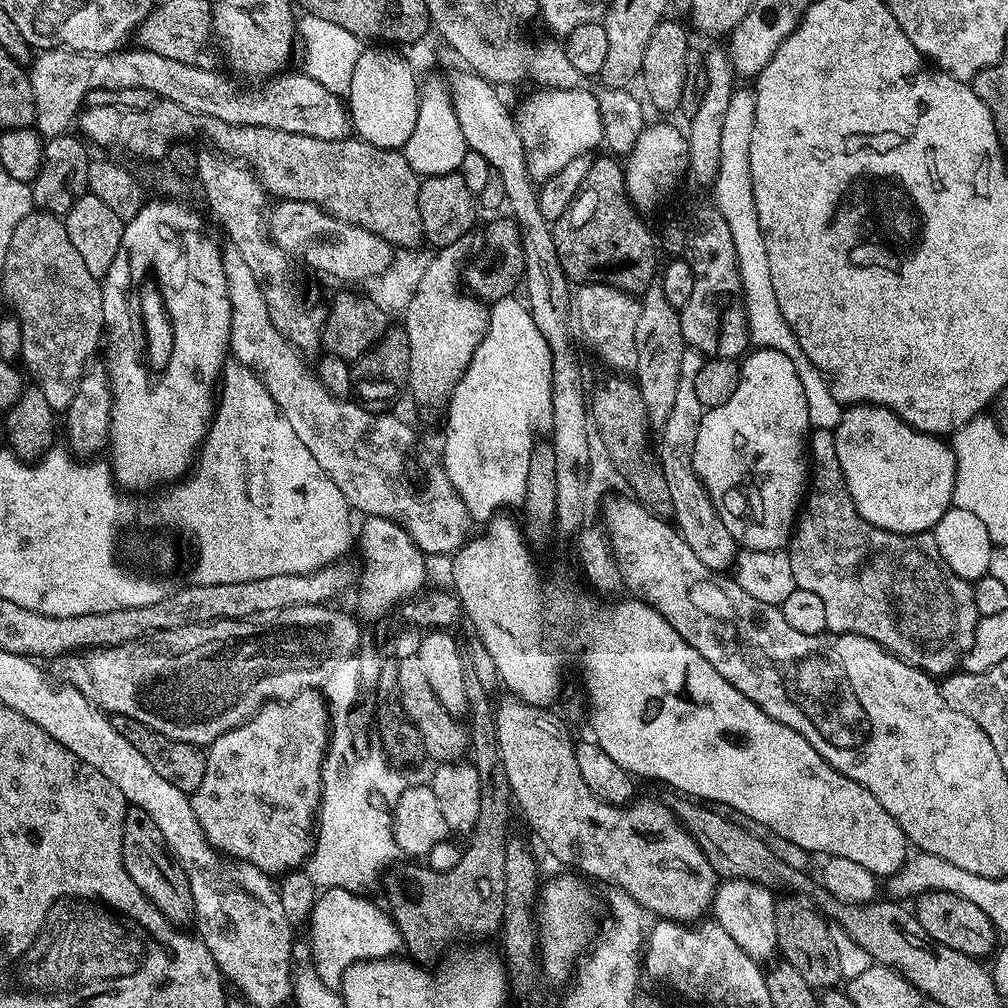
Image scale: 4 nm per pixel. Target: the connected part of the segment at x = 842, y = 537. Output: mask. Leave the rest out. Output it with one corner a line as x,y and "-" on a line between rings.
815,429
810,436
810,479
806,485
807,495
800,509
800,514
794,529
794,535
786,549
786,554
790,558
790,570
794,574
794,582
802,590
810,590
810,594
818,594
822,601
822,607
826,610
826,622
829,632
849,632
855,636
865,636
874,642
878,642
889,652
907,661
908,664
915,665
916,668
923,669
934,678
943,678
957,667
962,655
971,649
976,637
976,623
980,621
978,610
974,606
974,590
969,581
963,580
938,554
938,542
931,531
927,532
887,532
881,528
874,528
854,506
854,498
850,498
850,490
844,481
842,470
838,466
838,450
836,449
836,434
833,430

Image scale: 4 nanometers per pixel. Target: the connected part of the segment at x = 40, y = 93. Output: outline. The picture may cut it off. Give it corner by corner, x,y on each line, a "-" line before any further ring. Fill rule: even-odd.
128,47
115,52
76,52
72,48
37,51
28,73
30,86
34,90
36,131
45,138
65,135
71,129
68,128
71,124
73,127
90,90
141,88
150,90
159,99
178,102
191,112
222,118
222,122
266,126
323,140
343,140
349,135
350,117
345,101
299,71
290,76
277,75
262,92
237,92
230,81
219,76
212,68
186,66
186,62
162,58
162,54
154,54
145,48
-
300,88
304,91
301,100

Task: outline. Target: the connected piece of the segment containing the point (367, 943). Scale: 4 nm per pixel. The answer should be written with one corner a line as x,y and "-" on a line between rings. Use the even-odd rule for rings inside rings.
340,887
323,889
317,895
308,921
310,956
311,967
324,986
339,989
349,965
359,959
381,959
401,949
403,940
391,915
381,905
379,907
368,899

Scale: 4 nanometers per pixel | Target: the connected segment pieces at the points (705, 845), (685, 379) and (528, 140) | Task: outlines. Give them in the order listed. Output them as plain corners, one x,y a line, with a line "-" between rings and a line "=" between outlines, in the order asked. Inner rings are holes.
680,798
674,804
674,811
688,832
695,837
717,877
748,880
771,890
781,888
781,893
784,894
808,894
804,892
811,890
812,880
805,869
790,866
790,862
782,862
782,858
778,858
778,854
774,854
774,850
770,850
770,846
766,846
762,838
750,834
750,830
742,830
742,826
730,822
730,818
723,816
715,807
=
685,351
678,378
678,394
674,394
670,418
666,418
664,427
658,432
658,455
662,466
662,478
666,478
666,487
670,490
670,502
674,502
672,516
680,537
686,542
686,546
690,546
690,550
694,550
694,555
697,556
698,562
702,562
702,566
706,566
711,572
724,574
729,571
728,567
731,569
737,563
738,545
730,530
726,530
692,465
694,442
698,442
698,426
702,426
702,418
706,411
704,404
698,402
698,390
694,390
694,378
698,378
701,363
702,357
699,352
=
546,88
532,90
528,97
515,109
516,129
522,138
528,175
533,181
543,182
558,174
568,162
589,153
590,148
600,146
604,138
604,127
598,110
595,91
584,88

